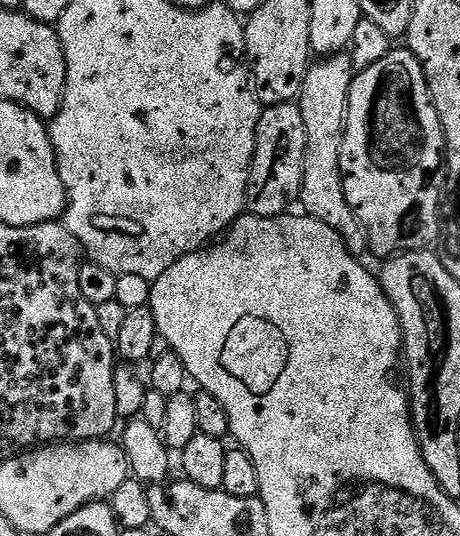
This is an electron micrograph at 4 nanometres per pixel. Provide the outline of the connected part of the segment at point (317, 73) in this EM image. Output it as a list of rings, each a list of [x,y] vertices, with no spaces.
[[[337,54],[316,63],[309,67],[304,76],[298,97],[302,122],[306,122],[306,154],[299,203],[304,204],[303,211],[307,215],[326,222],[326,226],[334,229],[349,249],[363,249],[366,244],[364,229],[361,228],[360,220],[354,214],[350,202],[346,202],[340,173],[344,122],[348,119],[348,95],[354,75],[352,57],[348,54]]]

